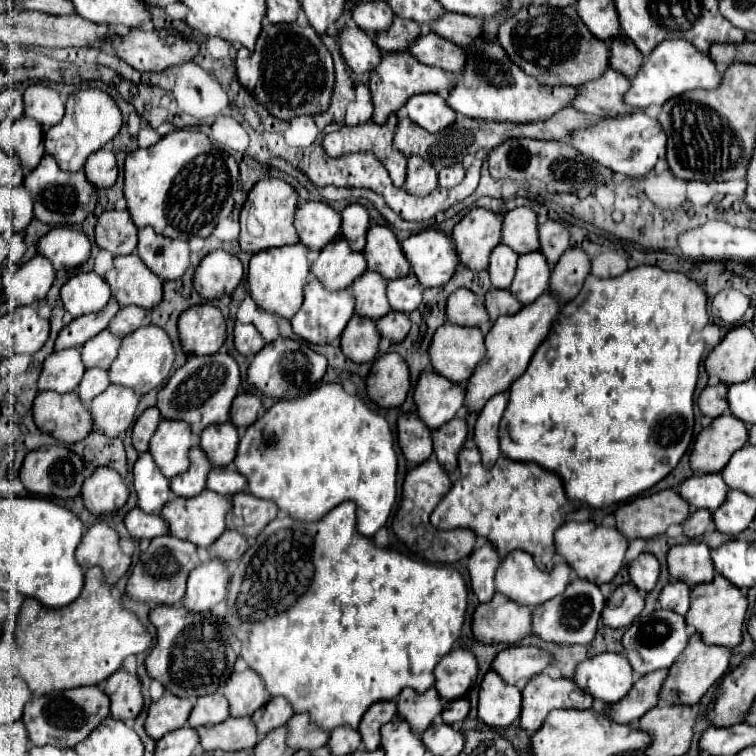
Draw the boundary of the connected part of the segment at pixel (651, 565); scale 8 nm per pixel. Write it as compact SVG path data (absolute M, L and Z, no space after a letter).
M641 553L635 561L629 563L629 577L639 591L645 591L645 593L653 591L657 585L659 573L661 573L661 563L651 553Z

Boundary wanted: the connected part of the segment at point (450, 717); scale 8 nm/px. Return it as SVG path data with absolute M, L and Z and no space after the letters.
M461 697L457 701L447 701L441 717L443 717L445 723L453 725L457 721L463 721L467 717L467 713L469 713L469 701L465 697Z

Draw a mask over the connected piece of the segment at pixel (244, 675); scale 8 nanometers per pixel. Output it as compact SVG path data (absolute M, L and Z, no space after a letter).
M253 669L233 673L225 683L225 697L231 705L233 717L253 715L267 703L267 691L261 677Z

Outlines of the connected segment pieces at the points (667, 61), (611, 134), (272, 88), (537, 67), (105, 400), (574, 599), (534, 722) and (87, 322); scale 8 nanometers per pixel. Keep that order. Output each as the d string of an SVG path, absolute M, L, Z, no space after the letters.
M681 39L661 41L649 55L645 55L643 65L639 67L635 77L631 77L631 87L625 93L623 101L633 109L645 109L649 105L661 107L669 97L675 97L677 93L685 93L689 89L711 89L719 79L721 73L707 53L699 53L697 49L693 49L693 45Z
M635 111L631 115L621 115L613 119L605 119L601 123L591 123L587 129L575 129L567 137L567 145L571 145L577 153L585 155L599 165L629 177L643 177L649 173L659 159L665 159L665 143L667 137L657 119L649 117L643 111Z
M265 23L259 37L257 37L257 45L253 51L241 47L237 51L237 77L241 81L241 85L273 115L279 119L293 119L295 115L315 115L327 109L329 105L329 97L333 93L333 59L329 55L329 51L325 49L325 45L321 43L319 35L307 25L301 27L297 23Z
M527 5L505 17L497 33L499 43L509 57L531 77L545 85L585 85L609 67L609 43L593 37L585 23L577 17L573 5Z
M109 385L105 393L97 395L91 403L95 425L109 437L119 437L135 423L139 395L123 385Z
M577 577L567 585L565 593L533 609L533 633L545 641L555 641L561 645L573 645L573 643L585 645L595 637L597 621L601 617L603 607L605 607L605 597L601 589L595 583Z
M541 673L541 677L533 677L523 689L523 711L521 711L521 727L533 735L541 729L547 715L553 709L589 709L593 707L593 697L583 693L575 681L567 677L551 679Z
M111 299L109 305L105 309L101 309L97 315L83 315L73 319L67 327L63 327L63 331L59 333L57 341L55 341L55 349L69 349L69 347L83 347L89 339L93 339L97 333L101 333L103 329L109 327L111 319L117 315L117 311L121 309L121 305Z

